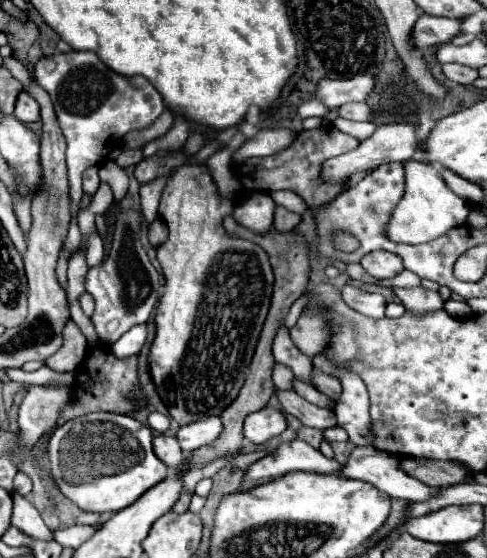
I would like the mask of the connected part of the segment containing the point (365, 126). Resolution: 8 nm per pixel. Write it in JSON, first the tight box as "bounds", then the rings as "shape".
{"bounds":[332,117,376,141],"shape":[[[336,117],[332,125],[336,125],[344,133],[348,133],[348,135],[360,139],[360,141],[368,139],[374,133],[374,129],[376,129],[376,125],[370,123],[370,121],[348,121],[348,119],[340,119],[340,117]]]}

